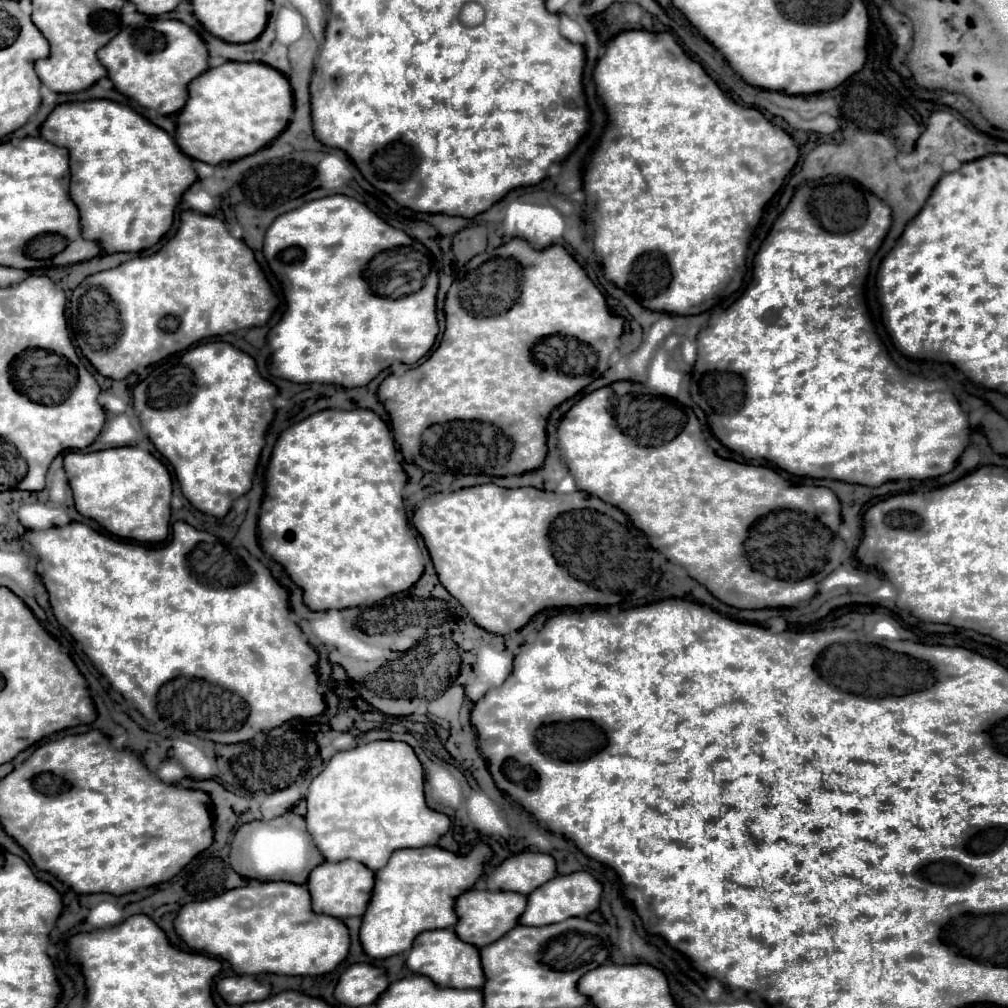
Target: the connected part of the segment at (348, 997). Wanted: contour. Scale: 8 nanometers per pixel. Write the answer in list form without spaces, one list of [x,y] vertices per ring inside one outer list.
[[[357,963],[341,973],[333,995],[341,1005],[359,1007],[371,1005],[373,999],[385,991],[385,987],[389,987],[389,979],[383,969],[367,963]]]

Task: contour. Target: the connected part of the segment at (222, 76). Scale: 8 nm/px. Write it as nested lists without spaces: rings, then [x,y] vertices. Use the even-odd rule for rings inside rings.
[[[227,61],[195,77],[187,87],[187,101],[177,113],[175,141],[179,149],[197,161],[219,165],[241,159],[271,143],[293,113],[289,81],[263,63]]]

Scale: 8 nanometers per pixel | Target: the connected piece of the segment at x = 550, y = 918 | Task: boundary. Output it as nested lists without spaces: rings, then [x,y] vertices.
[[[569,873],[569,875],[555,875],[545,885],[533,889],[527,895],[527,907],[519,917],[519,925],[549,925],[559,923],[561,919],[579,917],[595,911],[599,907],[601,885],[589,873]]]

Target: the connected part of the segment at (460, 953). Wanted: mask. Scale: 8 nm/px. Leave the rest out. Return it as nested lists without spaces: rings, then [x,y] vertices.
[[[435,929],[423,931],[415,937],[405,965],[417,973],[429,977],[437,987],[455,987],[455,989],[481,989],[481,963],[477,963],[477,949],[461,939],[453,939],[453,931]]]

